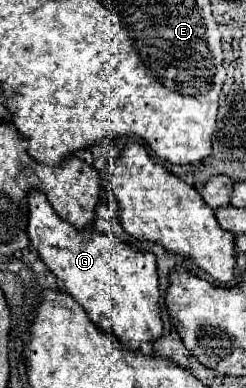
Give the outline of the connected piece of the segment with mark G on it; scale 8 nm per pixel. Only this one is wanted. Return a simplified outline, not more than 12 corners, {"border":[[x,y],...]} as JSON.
{"border":[[38,190],[30,244],[126,350],[164,324],[154,254],[78,232]]}

